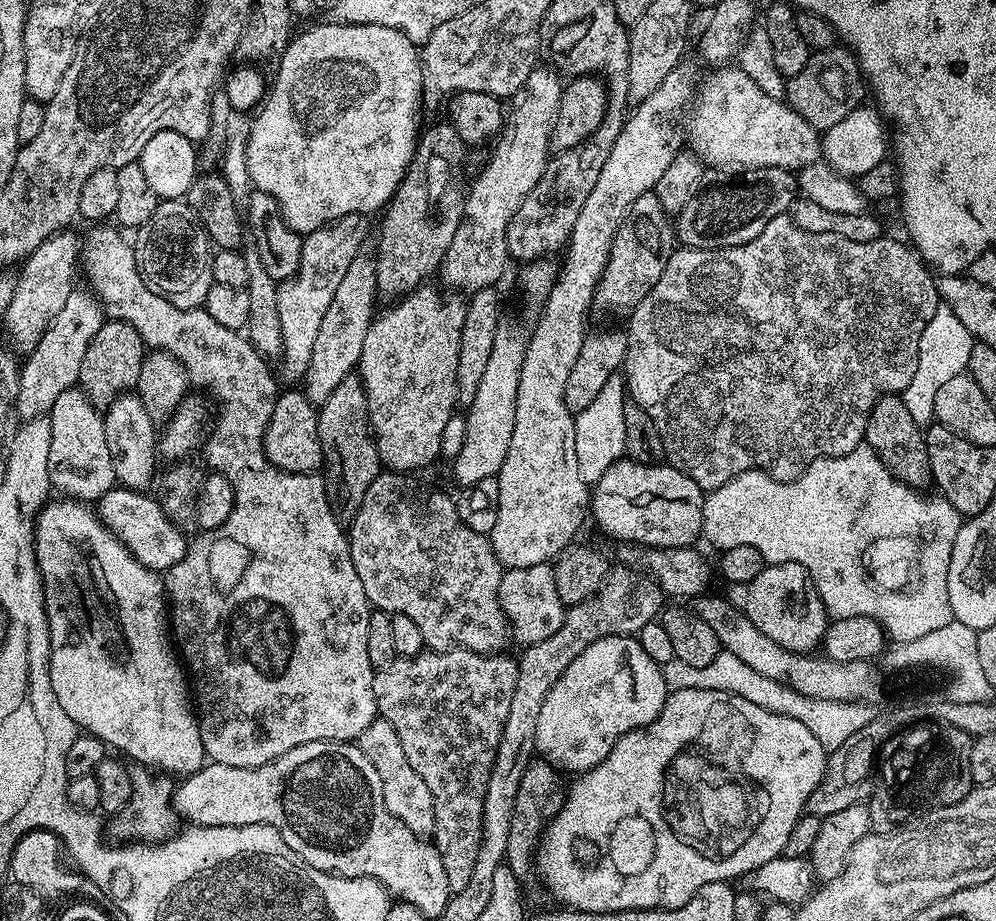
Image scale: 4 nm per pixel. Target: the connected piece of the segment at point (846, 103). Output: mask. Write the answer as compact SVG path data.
M847 46L813 52L806 70L786 80L786 103L817 130L835 126L850 110L861 107L865 103L864 92L866 96L864 73L860 71L856 53Z

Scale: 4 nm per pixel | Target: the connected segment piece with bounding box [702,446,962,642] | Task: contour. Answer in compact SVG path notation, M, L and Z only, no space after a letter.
M861 446L850 454L820 457L796 480L781 482L769 476L767 472L761 472L758 468L730 478L730 482L711 489L705 495L702 536L705 541L708 539L716 547L716 550L749 544L751 548L758 550L758 554L762 554L765 565L800 564L812 575L812 585L818 590L818 594L824 603L824 609L832 620L870 616L884 627L889 641L913 640L914 638L922 638L922 634L930 634L931 631L948 625L953 619L952 611L950 610L947 579L949 577L950 555L953 554L954 538L958 538L958 530L962 523L960 512L954 510L954 506L950 506L950 502L945 500L943 496L939 494L933 494L933 496L924 495L928 494L921 494L910 485L903 484L894 474L890 474L890 470L880 461L873 448Z

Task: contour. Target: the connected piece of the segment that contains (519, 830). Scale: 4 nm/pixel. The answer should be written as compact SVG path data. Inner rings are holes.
M534 758L526 766L522 773L522 782L518 782L518 798L514 798L514 814L510 818L510 835L506 838L506 854L504 859L510 870L520 881L527 881L528 875L534 872L534 857L536 849L540 846L540 838L544 835L545 828L548 827L549 820L557 816L564 808L564 798L566 795L566 784L563 784L561 773L543 758Z

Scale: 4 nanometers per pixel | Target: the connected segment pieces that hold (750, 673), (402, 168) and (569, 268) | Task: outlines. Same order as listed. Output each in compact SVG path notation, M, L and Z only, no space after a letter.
M721 651L710 662L710 666L686 666L686 662L672 659L662 665L664 670L664 681L669 692L678 690L722 690L732 692L738 698L746 698L746 702L754 702L754 706L762 706L762 710L770 710L774 714L782 714L786 718L794 718L822 742L825 752L834 751L850 734L858 734L866 722L873 718L873 709L868 709L867 703L859 700L819 700L810 698L806 694L798 694L789 684L774 682L774 678L765 678L763 674L758 674L758 670L753 670L751 666L746 666L742 658L734 658L734 654Z
M327 23L316 24L313 28L306 29L301 36L293 35L289 39L288 47L280 53L278 63L275 65L277 66L276 80L267 81L266 99L255 113L256 120L251 121L251 136L246 138L246 163L248 163L248 173L252 179L252 191L265 192L274 197L280 203L280 209L284 211L288 225L301 234L318 230L324 224L332 224L346 214L373 214L372 212L376 211L379 213L387 205L398 190L402 178L408 173L408 164L416 152L418 139L416 119L419 118L420 112L422 113L424 99L420 53L417 45L412 44L410 38L406 38L406 34L390 26L377 24Z
M681 66L666 74L666 78L662 78L662 86L658 86L658 90L650 94L650 98L635 105L627 113L622 134L618 134L614 150L610 150L610 158L606 158L602 165L602 174L598 174L598 182L594 182L594 190L590 190L585 204L582 205L582 211L574 222L572 239L566 245L568 257L565 258L564 265L559 265L548 299L544 301L543 308L539 309L537 316L540 317L536 320L536 329L531 329L518 382L514 438L510 438L510 450L506 450L506 462L502 462L498 477L498 523L490 534L494 554L505 569L538 566L559 557L560 553L575 541L572 539L583 526L584 516L586 520L589 515L590 488L578 475L578 454L574 454L576 422L574 413L566 406L566 378L570 378L570 369L578 358L578 350L582 350L582 342L589 327L588 312L593 311L593 296L604 276L608 260L612 257L612 239L616 237L624 215L638 198L642 198L642 194L655 189L666 166L670 166L670 162L674 162L674 158L682 150L682 136L681 133L680 136L676 133L675 120L680 115L685 115L694 99L692 76L686 68Z

